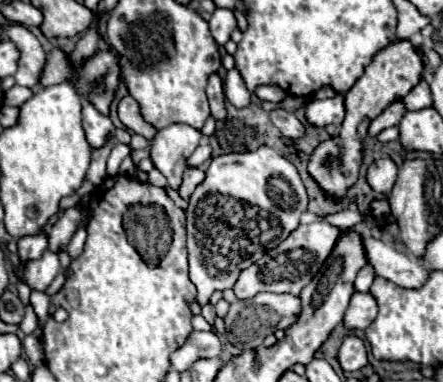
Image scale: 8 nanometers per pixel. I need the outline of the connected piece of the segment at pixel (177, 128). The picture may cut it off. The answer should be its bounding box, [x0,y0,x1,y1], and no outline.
[151,123,203,191]

